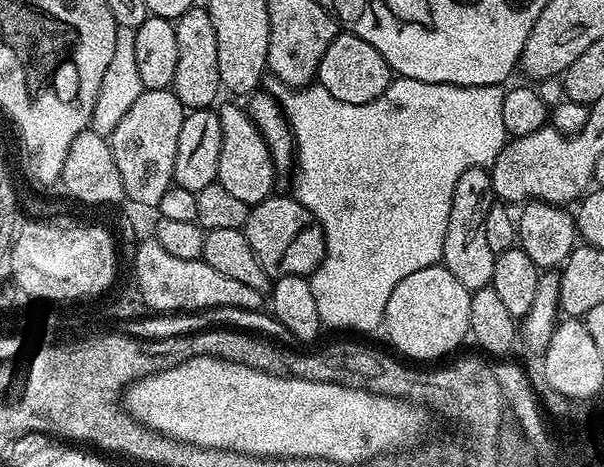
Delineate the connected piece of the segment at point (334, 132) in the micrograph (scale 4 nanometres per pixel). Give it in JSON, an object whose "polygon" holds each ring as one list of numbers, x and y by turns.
{"polygon":[[271,74,265,75,262,81,263,87,266,89,267,95,279,100,281,108,284,110,284,117,288,120,288,125,292,128,292,143,294,145,294,173,296,172,296,189,294,195,296,199,302,202,302,206,306,206,306,210,310,210,310,214,314,214,316,221,322,226,324,231,324,257,315,272,312,273,310,279,312,289,314,290,314,302,318,306,318,314,320,315,321,325,332,328,365,328,366,331,372,332,381,327,384,323,384,311,386,310,386,302,390,302,390,294,394,294,394,286,398,286,398,282,402,282,402,278,410,278,410,274,414,274,414,270,426,270,430,266,440,264,444,259,444,243,446,242,446,226,450,222,450,206,454,202,454,186,458,186,458,178,462,178,462,174,466,174,466,170,471,168,491,169,492,163,498,158,498,154,503,150,504,145,500,140,500,128,502,126,502,98,505,89,498,84,490,86,458,86,457,84,435,84,434,82,418,82,414,78,406,78,405,76,393,79,388,85,388,89,384,91,378,98,374,98,374,102,366,102,365,104,351,104,350,102,338,102,338,98,334,98,334,94,330,94,330,90,326,90,318,82,313,82,306,88,289,88,286,87,283,80,279,80]]}

